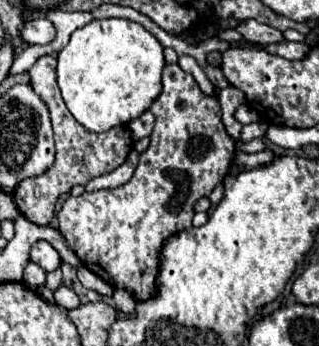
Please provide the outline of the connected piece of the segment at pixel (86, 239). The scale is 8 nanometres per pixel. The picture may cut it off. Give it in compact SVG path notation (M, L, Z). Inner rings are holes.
M165 65L163 69L163 91L153 101L151 113L155 115L155 129L151 133L151 145L141 153L139 165L125 185L117 189L101 189L83 193L79 197L69 195L63 203L57 219L59 231L67 239L67 245L77 253L81 263L89 267L97 277L115 289L129 291L135 299L151 299L157 291L155 279L159 271L161 247L177 231L191 229L195 215L193 205L197 199L207 197L231 171L235 159L235 139L229 137L221 123L221 107L215 95L205 95L195 83L191 73L185 73L179 65Z

